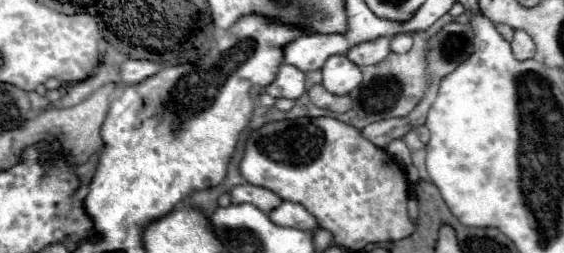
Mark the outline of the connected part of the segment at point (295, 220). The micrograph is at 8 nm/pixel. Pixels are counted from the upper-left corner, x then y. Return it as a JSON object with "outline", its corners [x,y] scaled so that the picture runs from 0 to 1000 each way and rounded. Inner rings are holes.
{"outline":[[[502,794],[498,818],[484,826],[477,842],[480,874],[498,889],[498,897],[523,897],[534,913],[551,913],[562,897],[562,866],[534,810],[516,802],[516,794]]]}

